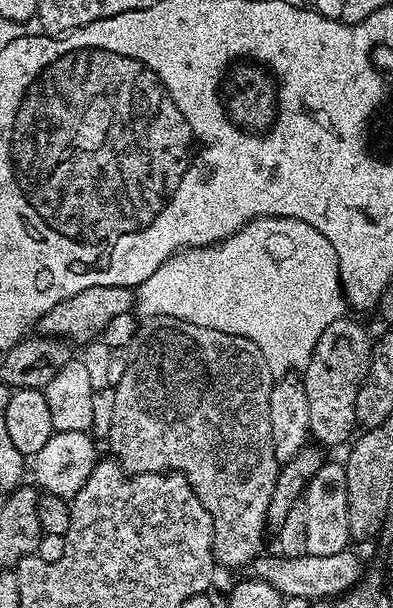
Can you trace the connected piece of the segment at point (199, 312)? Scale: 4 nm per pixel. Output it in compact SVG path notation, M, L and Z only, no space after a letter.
M254 218L245 224L241 230L234 231L230 237L222 242L217 242L211 246L182 250L180 253L167 258L158 268L158 272L154 272L154 276L150 276L139 286L134 310L137 315L143 316L145 319L177 318L178 320L186 320L190 324L198 324L202 328L214 328L218 332L249 338L251 342L258 344L258 352L262 352L262 360L266 360L272 375L284 376L289 372L296 372L307 366L310 356L314 352L314 344L318 344L318 336L322 336L322 332L326 332L326 328L330 328L330 324L334 324L334 320L345 317L346 303L344 300L344 284L340 281L338 256L330 244L330 240L326 240L326 236L322 236L322 232L318 232L318 228L312 228L310 224L306 224L297 218Z

